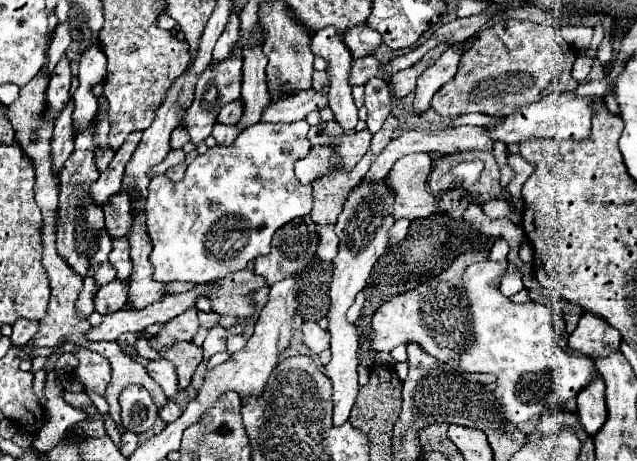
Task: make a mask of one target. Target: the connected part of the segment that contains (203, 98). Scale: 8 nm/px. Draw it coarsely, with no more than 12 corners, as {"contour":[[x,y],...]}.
{"contour":[[241,57],[211,63],[185,111],[191,143],[241,97]]}

